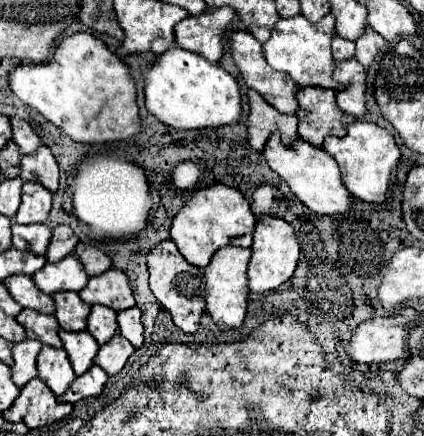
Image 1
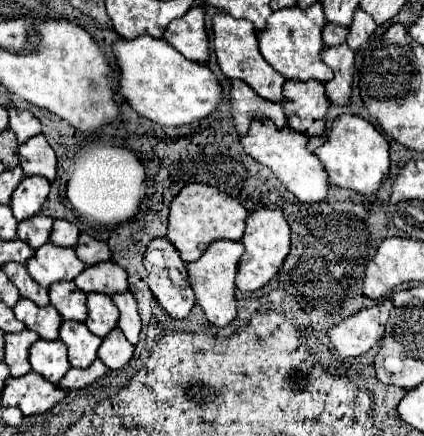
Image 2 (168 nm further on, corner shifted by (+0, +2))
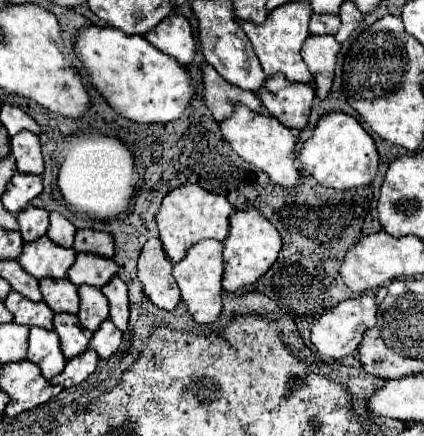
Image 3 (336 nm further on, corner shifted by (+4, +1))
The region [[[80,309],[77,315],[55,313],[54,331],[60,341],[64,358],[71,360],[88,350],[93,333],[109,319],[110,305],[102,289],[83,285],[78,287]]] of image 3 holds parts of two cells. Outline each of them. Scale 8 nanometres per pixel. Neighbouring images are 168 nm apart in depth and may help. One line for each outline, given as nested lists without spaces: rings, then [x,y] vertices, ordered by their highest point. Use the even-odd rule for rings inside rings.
[[[83,285],[78,287],[78,295],[80,309],[76,316],[79,317],[83,329],[94,333],[103,321],[109,319],[109,301],[103,295],[102,289],[95,288],[95,286]]]
[[[55,313],[54,331],[60,341],[60,349],[64,358],[71,360],[88,350],[89,342],[93,338],[93,333],[83,329],[80,325],[79,317],[73,314]]]

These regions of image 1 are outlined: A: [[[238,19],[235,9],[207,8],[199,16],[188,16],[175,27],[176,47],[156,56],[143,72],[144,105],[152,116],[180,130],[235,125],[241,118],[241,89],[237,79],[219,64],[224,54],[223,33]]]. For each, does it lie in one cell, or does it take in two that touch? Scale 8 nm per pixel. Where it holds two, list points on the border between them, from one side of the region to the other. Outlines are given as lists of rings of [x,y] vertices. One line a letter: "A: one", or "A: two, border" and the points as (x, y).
A: two, border (176, 46), (200, 54), (210, 62), (218, 63)

